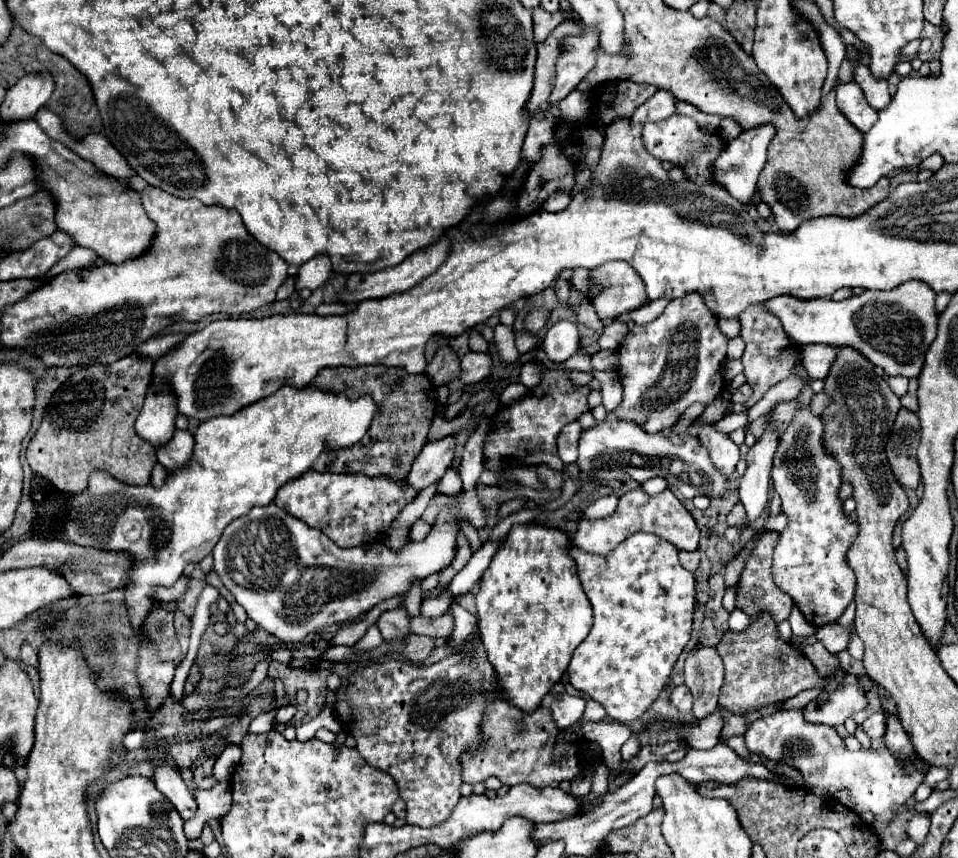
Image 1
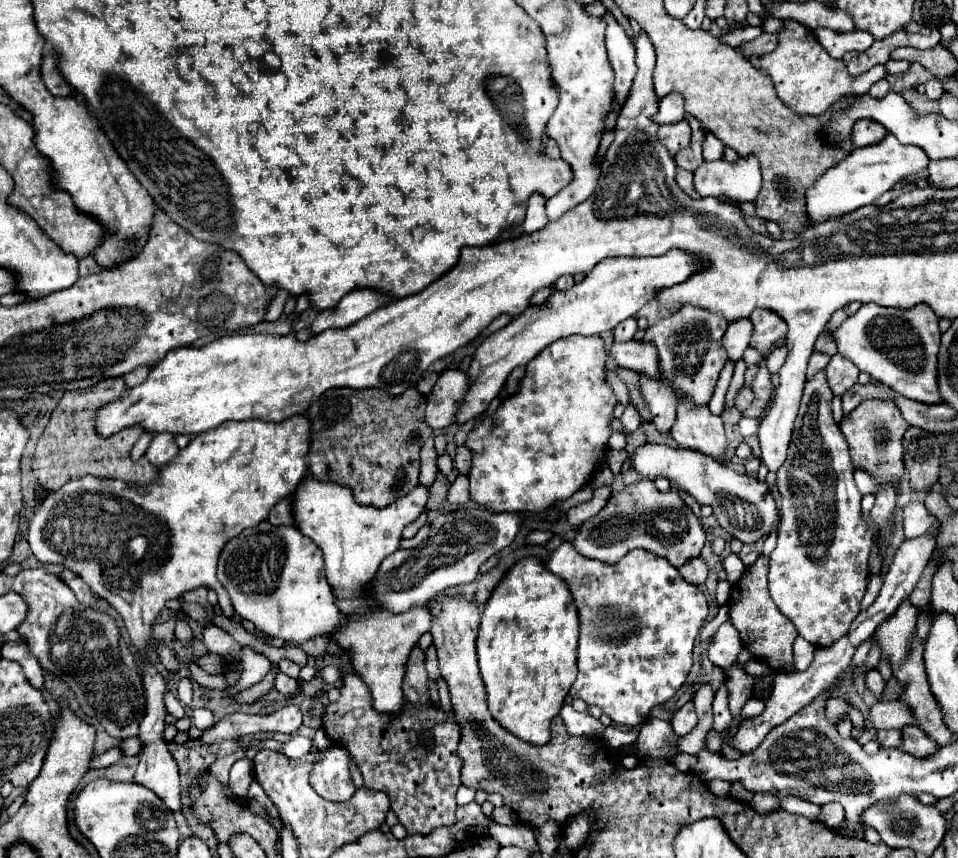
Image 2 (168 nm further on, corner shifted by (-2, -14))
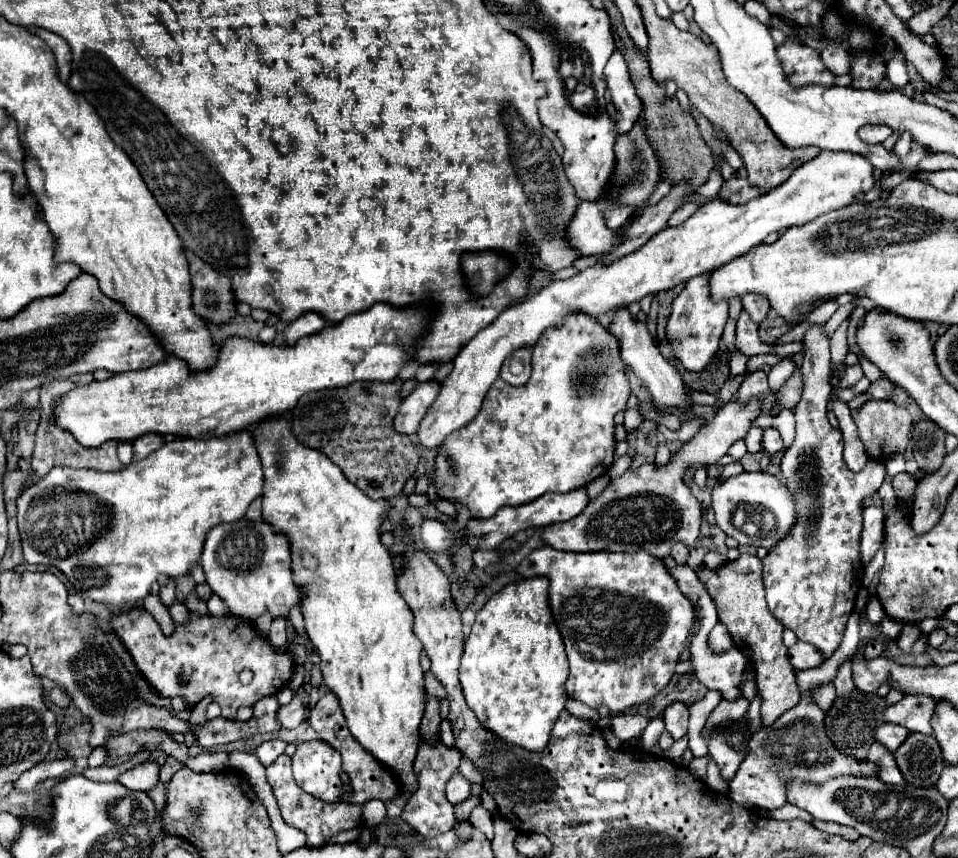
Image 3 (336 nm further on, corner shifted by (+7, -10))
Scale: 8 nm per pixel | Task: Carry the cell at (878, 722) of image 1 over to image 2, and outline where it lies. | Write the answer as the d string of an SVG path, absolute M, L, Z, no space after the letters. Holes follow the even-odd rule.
M879 731L877 741L881 747L891 749L891 747L901 747L901 731Z

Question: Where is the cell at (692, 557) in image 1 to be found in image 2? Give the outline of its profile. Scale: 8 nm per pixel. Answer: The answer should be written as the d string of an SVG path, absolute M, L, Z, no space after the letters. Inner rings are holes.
M701 557L697 559L691 559L689 563L685 563L681 569L679 569L681 577L691 583L691 585L703 585L705 579L707 579L707 573L709 573L709 567L705 565L705 561Z

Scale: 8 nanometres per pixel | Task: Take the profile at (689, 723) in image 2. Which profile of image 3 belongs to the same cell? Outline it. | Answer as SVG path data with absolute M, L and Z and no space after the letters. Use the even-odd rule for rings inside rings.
M674 701L666 707L664 711L664 723L666 723L666 731L670 735L674 735L674 739L680 739L686 735L688 731L688 707L682 701Z

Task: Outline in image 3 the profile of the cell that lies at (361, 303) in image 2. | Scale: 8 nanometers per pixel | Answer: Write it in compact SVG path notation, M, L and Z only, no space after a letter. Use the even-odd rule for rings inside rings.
M304 313L302 317L298 317L296 321L292 321L292 323L286 327L284 337L286 337L286 343L292 345L292 343L296 343L300 337L318 333L318 331L324 329L324 327L326 327L326 319L324 319L320 313Z

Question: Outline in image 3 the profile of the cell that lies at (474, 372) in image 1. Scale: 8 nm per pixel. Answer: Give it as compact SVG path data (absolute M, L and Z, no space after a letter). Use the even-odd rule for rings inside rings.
M426 381L418 383L418 387L404 399L396 419L394 419L394 429L406 435L414 435L430 409L430 403L438 397L440 393L440 383L438 381Z

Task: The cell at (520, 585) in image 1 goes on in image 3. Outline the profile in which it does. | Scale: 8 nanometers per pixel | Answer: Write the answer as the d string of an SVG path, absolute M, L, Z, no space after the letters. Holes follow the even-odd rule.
M530 577L514 581L494 593L488 603L476 613L476 621L466 639L460 663L460 681L464 697L468 707L480 719L480 723L496 735L504 737L508 743L526 747L528 751L540 751L546 747L552 723L558 719L568 699L564 691L564 681L568 677L568 657L564 653L560 631L552 619L548 603L548 585L550 583L546 577Z

